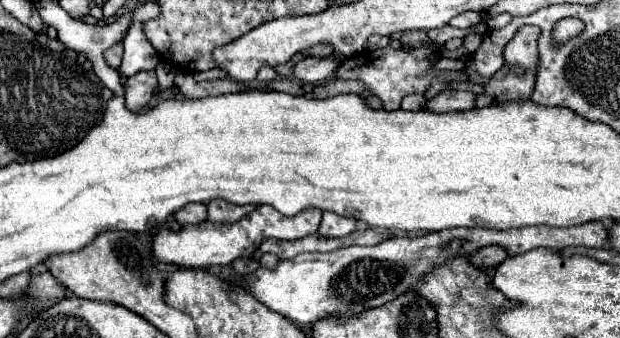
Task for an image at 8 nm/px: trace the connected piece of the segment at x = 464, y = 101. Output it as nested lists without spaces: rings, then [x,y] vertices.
[[[445,89],[427,101],[427,109],[433,113],[451,113],[451,111],[463,111],[473,107],[475,107],[475,95],[463,89],[457,91]]]

